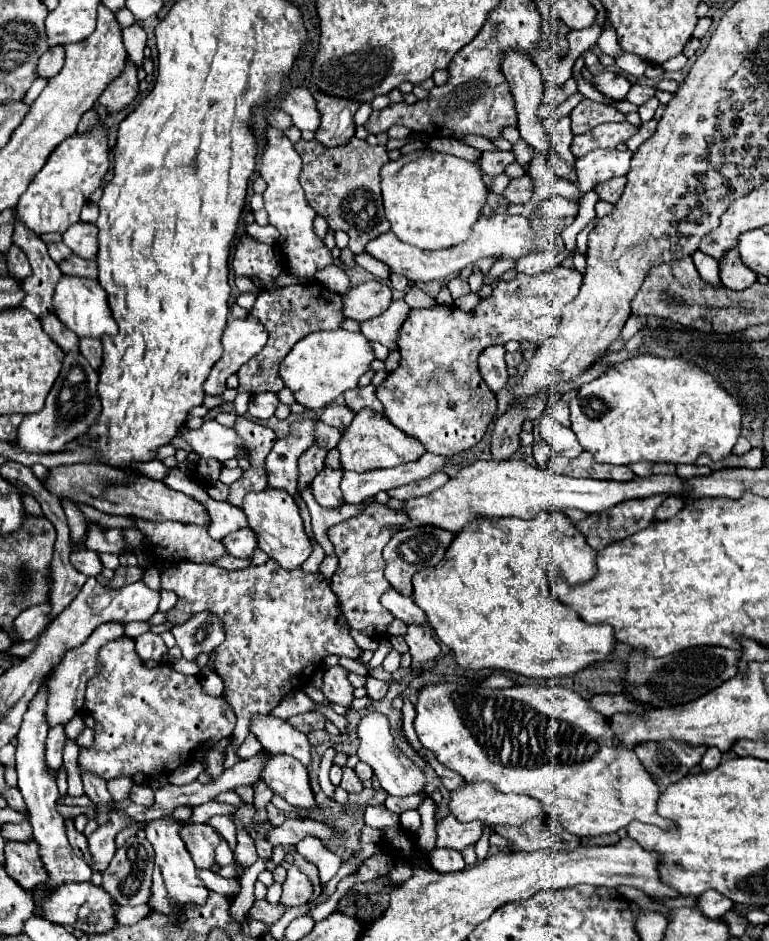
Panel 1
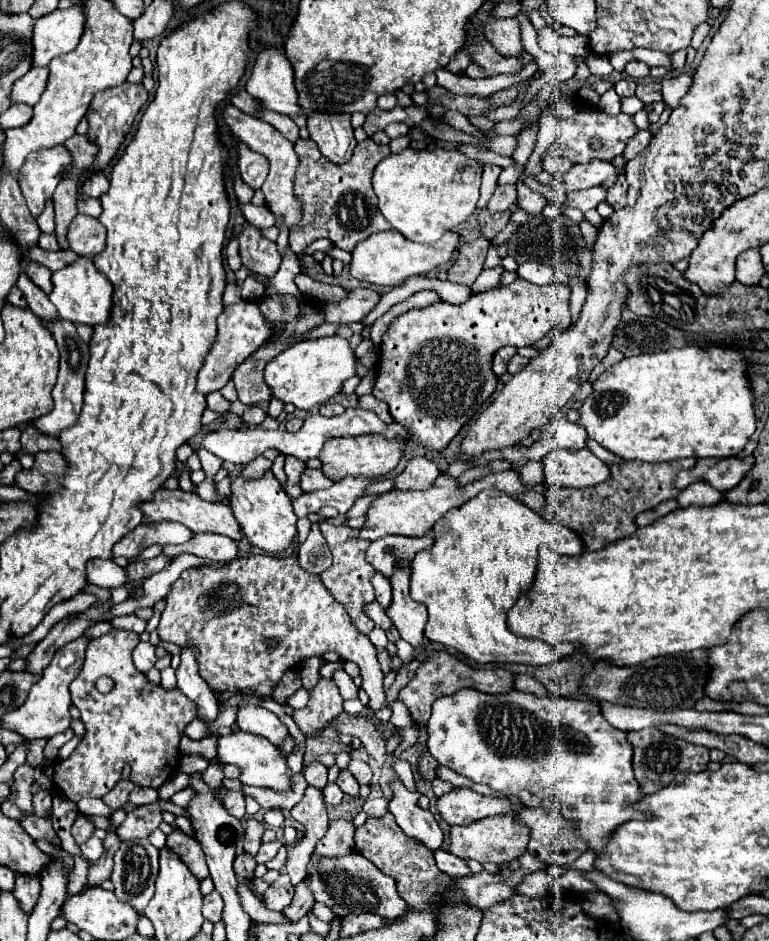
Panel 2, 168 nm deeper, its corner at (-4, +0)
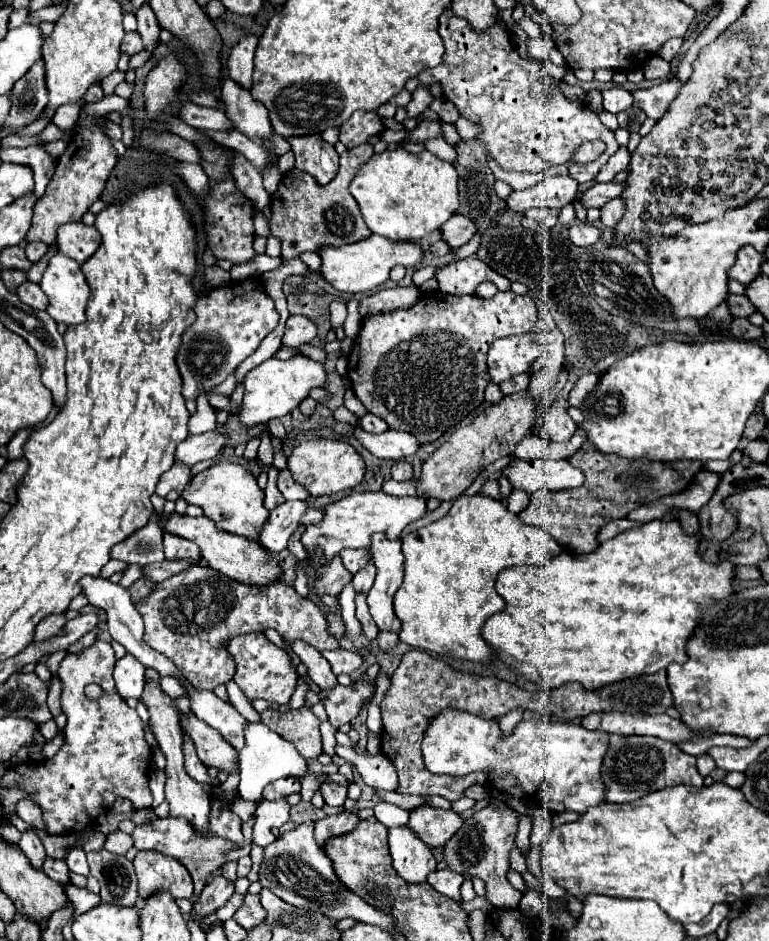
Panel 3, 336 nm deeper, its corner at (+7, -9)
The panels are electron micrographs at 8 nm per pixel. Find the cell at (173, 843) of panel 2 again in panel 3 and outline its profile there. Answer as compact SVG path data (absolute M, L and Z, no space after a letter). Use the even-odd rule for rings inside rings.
M140 851L134 859L134 867L138 871L138 885L142 887L140 897L148 897L156 891L170 891L176 899L192 897L194 883L180 861L158 851Z

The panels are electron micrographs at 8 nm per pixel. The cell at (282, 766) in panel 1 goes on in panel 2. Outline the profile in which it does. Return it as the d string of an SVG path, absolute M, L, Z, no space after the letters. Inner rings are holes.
M223 732L217 740L217 760L223 764L235 764L241 768L239 780L247 786L259 786L259 788L271 788L277 792L289 790L291 776L287 774L287 760L285 756L277 750L275 744L269 740L255 736L255 734L245 734L245 732Z

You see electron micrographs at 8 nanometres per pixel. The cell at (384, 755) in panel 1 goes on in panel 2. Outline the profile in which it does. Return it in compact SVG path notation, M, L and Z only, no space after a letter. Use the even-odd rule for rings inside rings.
M395 776L391 780L391 788L395 792L393 800L389 802L389 812L395 816L397 826L413 840L429 848L431 852L443 846L443 832L429 810L421 810L417 806L419 792L409 792L403 782Z

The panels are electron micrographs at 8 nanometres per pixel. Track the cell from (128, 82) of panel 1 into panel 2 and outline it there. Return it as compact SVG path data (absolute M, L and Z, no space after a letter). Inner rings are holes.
M125 82L125 86L117 86L113 90L105 90L101 94L97 94L97 98L93 98L89 112L87 112L87 122L89 122L89 130L87 130L87 138L91 144L95 144L99 148L97 156L95 156L95 166L97 172L101 172L117 154L121 142L125 140L127 132L133 126L135 116L139 114L141 106L147 102L147 92L141 84L129 84Z

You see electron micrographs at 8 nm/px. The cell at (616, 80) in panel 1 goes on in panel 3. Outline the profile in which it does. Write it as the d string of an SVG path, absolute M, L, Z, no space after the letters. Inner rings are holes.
M620 87L602 91L602 97L604 97L604 109L610 113L620 113L632 105L632 95Z

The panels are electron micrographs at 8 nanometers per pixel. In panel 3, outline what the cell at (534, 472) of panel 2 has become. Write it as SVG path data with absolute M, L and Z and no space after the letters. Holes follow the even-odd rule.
M512 489L512 493L508 495L508 511L512 513L520 513L526 505L528 505L528 493L522 489Z

